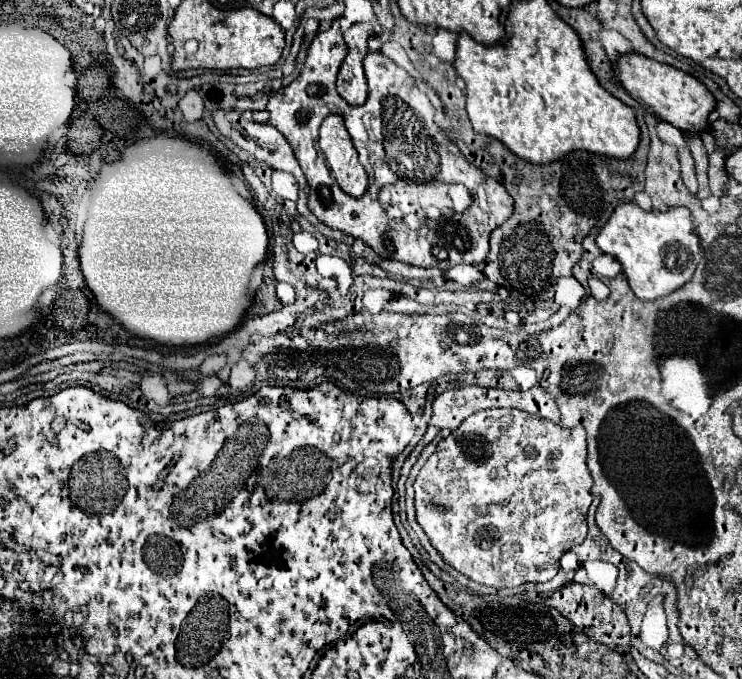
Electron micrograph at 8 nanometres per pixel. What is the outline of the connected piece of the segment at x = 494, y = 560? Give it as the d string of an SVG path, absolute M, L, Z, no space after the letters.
M511 408L477 412L443 438L421 468L413 484L417 522L443 560L479 584L515 588L525 582L549 582L559 572L559 558L587 536L593 478L585 458L587 442L581 426L565 430L559 424Z

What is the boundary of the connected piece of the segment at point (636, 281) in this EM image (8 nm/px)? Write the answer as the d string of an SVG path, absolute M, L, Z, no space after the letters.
M621 204L597 234L597 246L603 254L613 256L629 280L639 300L657 300L687 284L701 260L699 238L695 236L691 214L677 206L667 212L645 212L637 204Z

